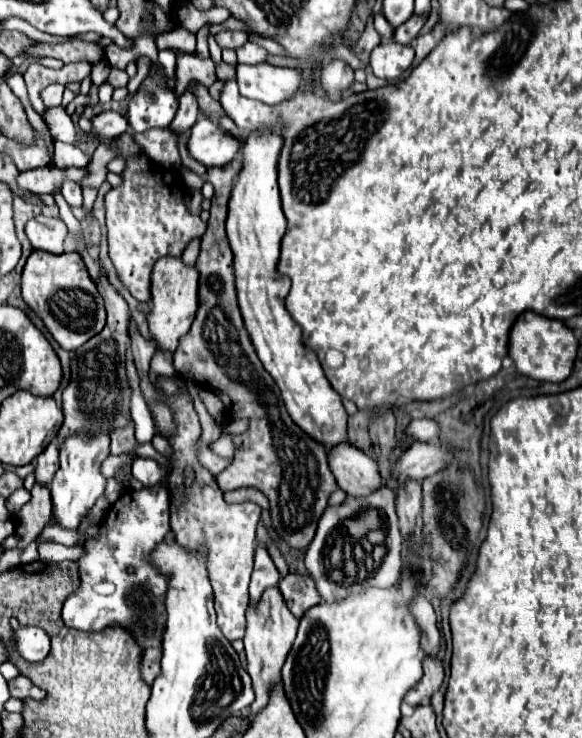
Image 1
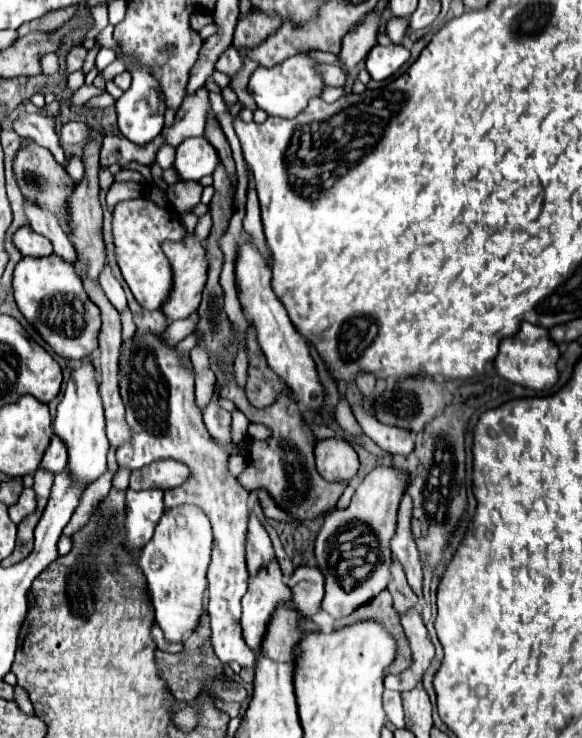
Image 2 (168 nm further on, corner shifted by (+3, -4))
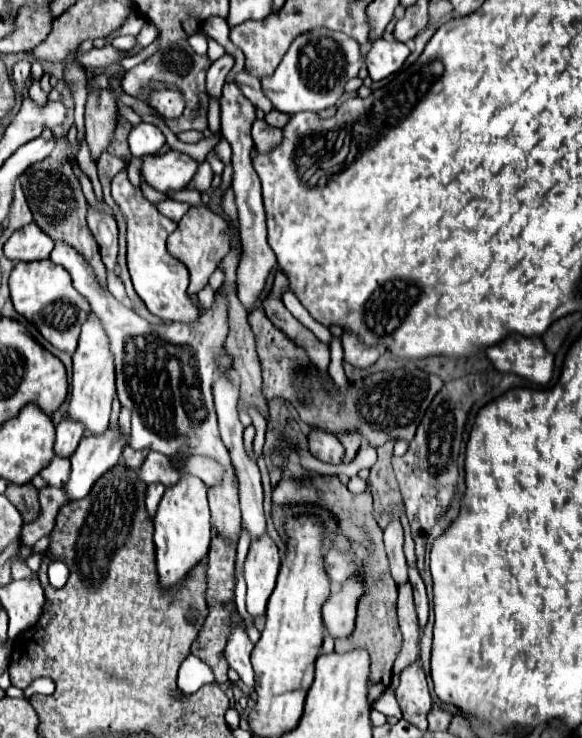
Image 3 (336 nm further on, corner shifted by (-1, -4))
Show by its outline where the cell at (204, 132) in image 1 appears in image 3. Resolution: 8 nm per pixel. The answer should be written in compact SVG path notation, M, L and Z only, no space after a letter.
M167 151L165 155L151 155L143 161L141 175L143 179L159 189L159 191L169 191L169 189L183 189L197 173L199 163L189 157L187 153L181 151Z

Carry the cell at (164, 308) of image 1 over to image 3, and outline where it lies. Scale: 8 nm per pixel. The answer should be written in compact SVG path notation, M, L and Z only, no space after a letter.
M191 207L183 219L179 221L179 227L169 235L167 239L167 251L185 263L191 275L189 283L189 297L195 297L209 281L211 273L217 269L219 261L227 255L229 251L229 237L227 237L227 221L213 213L209 207Z

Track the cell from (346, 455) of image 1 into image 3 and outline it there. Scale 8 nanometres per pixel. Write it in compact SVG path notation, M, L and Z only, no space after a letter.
M315 429L309 433L309 451L319 461L325 461L331 465L343 463L343 455L345 455L345 449L339 443L339 439L333 433L327 433L321 429Z

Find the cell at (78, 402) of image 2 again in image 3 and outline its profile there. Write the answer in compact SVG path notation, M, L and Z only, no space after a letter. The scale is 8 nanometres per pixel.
M91 313L87 323L81 327L79 347L73 353L73 381L71 381L71 399L67 417L85 427L85 435L103 435L109 425L111 401L115 395L115 367L113 355L109 351L109 337L101 321Z

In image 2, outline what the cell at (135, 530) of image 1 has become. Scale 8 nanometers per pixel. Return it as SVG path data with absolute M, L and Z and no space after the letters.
M161 489L127 491L127 543L131 549L143 547L151 539L163 509Z

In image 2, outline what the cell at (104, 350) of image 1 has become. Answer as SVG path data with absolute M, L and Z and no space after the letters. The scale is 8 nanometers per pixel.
M89 139L85 149L83 149L83 165L85 165L85 175L83 179L77 183L75 193L71 195L69 203L71 203L71 221L69 221L69 237L79 253L79 265L85 265L87 275L91 279L97 281L103 265L105 265L105 245L101 241L101 223L103 223L103 211L99 205L99 179L97 179L97 171L99 171L99 149L101 143L97 139Z

